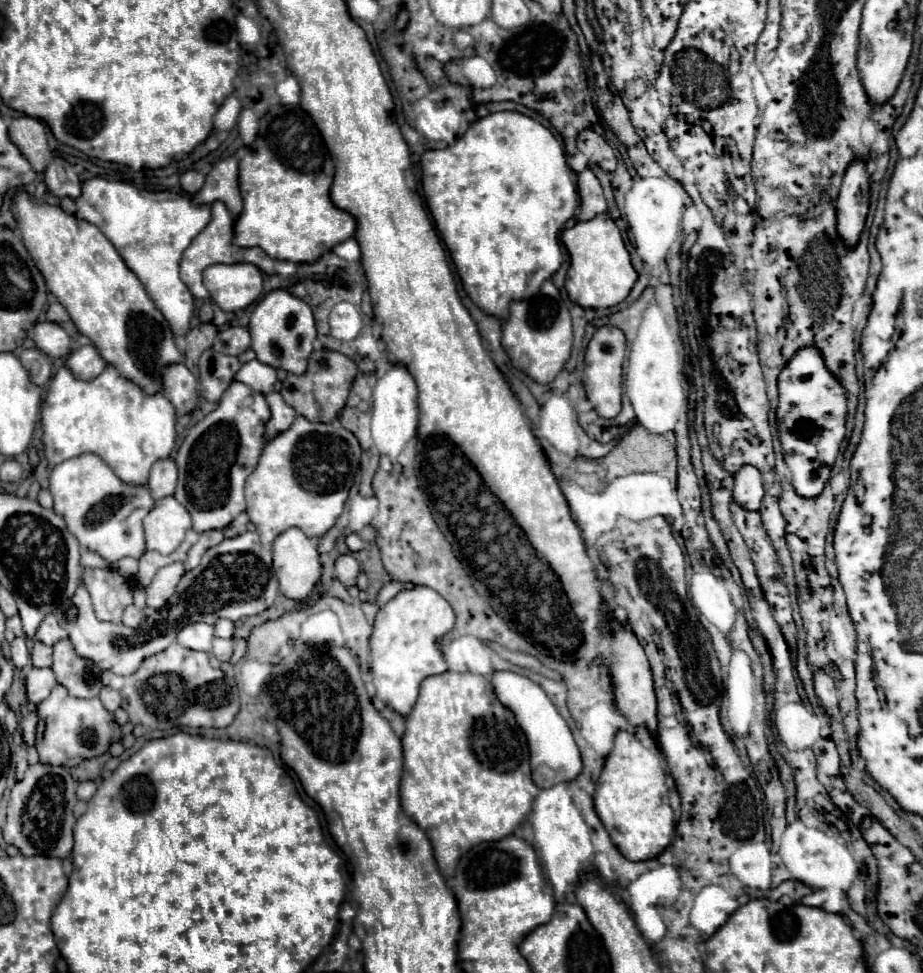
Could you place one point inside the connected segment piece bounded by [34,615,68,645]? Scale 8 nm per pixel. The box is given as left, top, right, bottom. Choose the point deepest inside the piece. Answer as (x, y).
(49, 632)

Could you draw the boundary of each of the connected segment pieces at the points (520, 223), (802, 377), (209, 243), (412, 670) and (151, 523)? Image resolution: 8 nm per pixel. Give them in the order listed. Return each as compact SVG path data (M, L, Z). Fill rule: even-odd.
M504 111L504 113L492 113L486 115L478 121L474 121L468 131L456 141L456 145L450 145L442 151L426 151L422 155L422 191L430 209L430 215L434 220L435 227L440 233L442 242L446 249L450 251L450 257L456 265L456 271L462 279L462 285L468 293L468 297L486 313L486 315L494 315L498 319L506 319L508 317L508 307L514 301L526 301L530 297L534 297L540 291L540 285L550 279L564 262L565 256L560 247L560 231L564 227L564 223L574 215L574 209L578 205L578 191L576 191L576 183L568 164L564 157L564 149L562 145L556 141L556 137L538 121L522 115L522 113L514 113L514 111Z
M804 347L784 367L778 377L778 393L778 437L792 473L792 487L800 497L814 499L822 493L846 435L846 393L826 369L816 347Z
M212 203L212 219L210 223L194 237L194 241L190 243L190 247L184 251L182 261L180 261L180 279L186 283L186 287L190 289L190 293L198 299L208 299L210 293L206 291L204 283L202 283L202 271L208 265L214 263L252 263L256 267L260 267L264 273L274 273L274 261L258 247L250 247L250 249L242 249L232 245L232 227L234 227L234 217L230 215L230 211L226 211L224 203ZM228 225L230 225L230 237L228 237Z
M416 585L412 589L402 589L394 599L380 607L370 637L372 653L372 683L376 687L376 697L386 703L386 707L408 715L416 703L420 683L430 675L444 673L446 661L438 649L438 639L454 627L454 611L442 595L430 587Z
M174 497L158 499L154 509L144 519L146 547L162 555L172 553L192 527L190 513Z

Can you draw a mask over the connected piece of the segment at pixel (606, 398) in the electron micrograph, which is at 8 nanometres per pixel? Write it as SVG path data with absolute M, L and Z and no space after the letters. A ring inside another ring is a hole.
M604 325L600 327L594 337L588 343L586 349L586 361L584 361L584 389L588 383L588 401L592 403L592 407L598 411L598 415L602 415L604 419L612 419L618 415L618 411L622 409L620 401L622 401L622 363L624 363L624 355L626 355L626 337L618 327L612 325Z

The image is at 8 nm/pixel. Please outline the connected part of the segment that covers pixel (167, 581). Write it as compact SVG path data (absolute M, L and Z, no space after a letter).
M170 563L170 565L162 567L154 575L152 583L146 587L146 605L152 609L164 607L164 603L174 595L176 585L184 573L186 571L184 571L182 563Z

